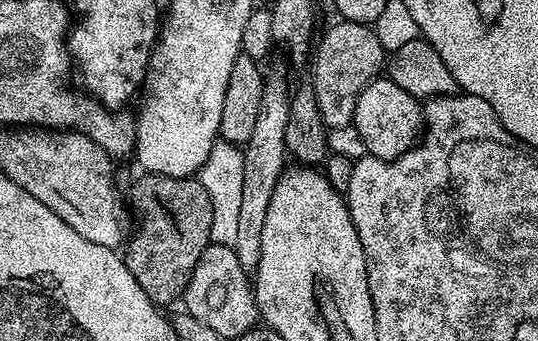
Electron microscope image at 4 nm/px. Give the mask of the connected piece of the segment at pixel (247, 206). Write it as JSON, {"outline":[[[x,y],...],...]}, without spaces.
{"outline":[[[269,78],[264,93],[261,94],[259,118],[255,122],[255,130],[249,141],[244,144],[243,200],[240,201],[238,228],[234,252],[240,265],[248,273],[258,270],[260,265],[260,233],[264,233],[264,220],[268,217],[268,204],[276,181],[286,168],[288,156],[284,145],[285,126],[288,125],[288,109],[290,108],[290,89],[280,79]]]}

